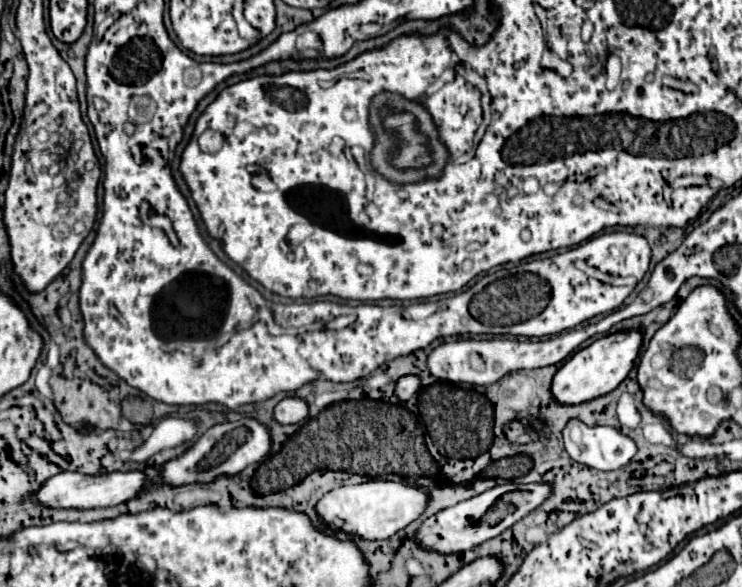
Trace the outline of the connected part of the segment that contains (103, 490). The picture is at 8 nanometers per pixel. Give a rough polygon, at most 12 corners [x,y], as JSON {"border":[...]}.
{"border":[[144,471],[58,473],[34,501],[94,509],[134,499]]}

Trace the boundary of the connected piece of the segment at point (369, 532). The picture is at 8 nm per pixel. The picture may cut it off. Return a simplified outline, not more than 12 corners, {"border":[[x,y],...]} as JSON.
{"border":[[374,479],[332,489],[332,529],[388,539],[424,513],[424,487]]}

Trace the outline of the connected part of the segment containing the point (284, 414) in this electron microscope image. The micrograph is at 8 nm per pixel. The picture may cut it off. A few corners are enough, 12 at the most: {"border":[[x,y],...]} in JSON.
{"border":[[298,397],[282,399],[274,419],[282,425],[308,417],[308,403]]}

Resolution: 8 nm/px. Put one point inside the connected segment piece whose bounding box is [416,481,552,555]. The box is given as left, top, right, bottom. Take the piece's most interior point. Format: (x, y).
(472, 522)

